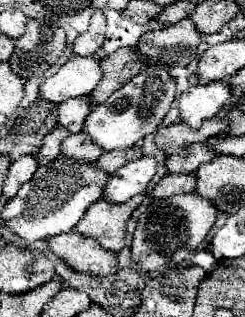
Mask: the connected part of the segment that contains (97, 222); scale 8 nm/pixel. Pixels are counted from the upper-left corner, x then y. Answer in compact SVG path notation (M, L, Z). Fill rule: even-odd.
M137 195L127 203L107 203L105 199L99 199L85 211L83 219L79 219L75 231L99 241L107 251L119 251L123 247L125 223L141 199L143 195Z

